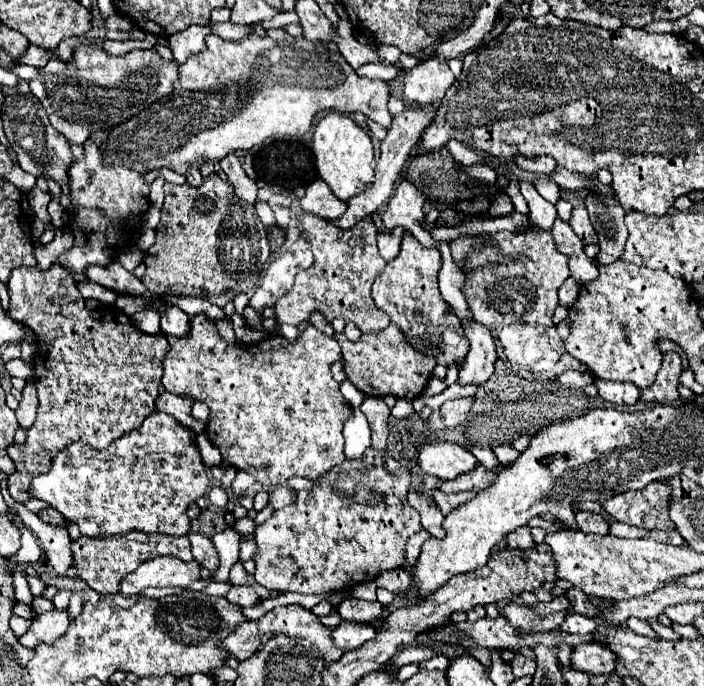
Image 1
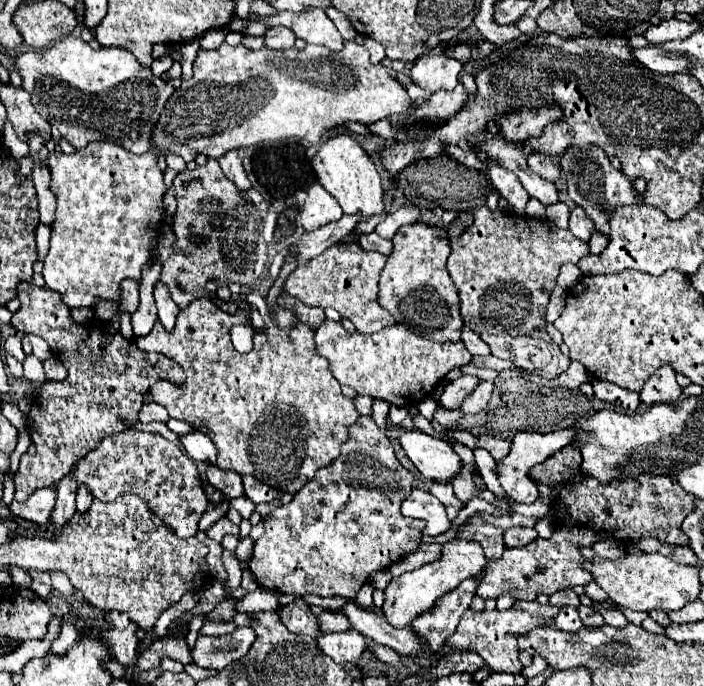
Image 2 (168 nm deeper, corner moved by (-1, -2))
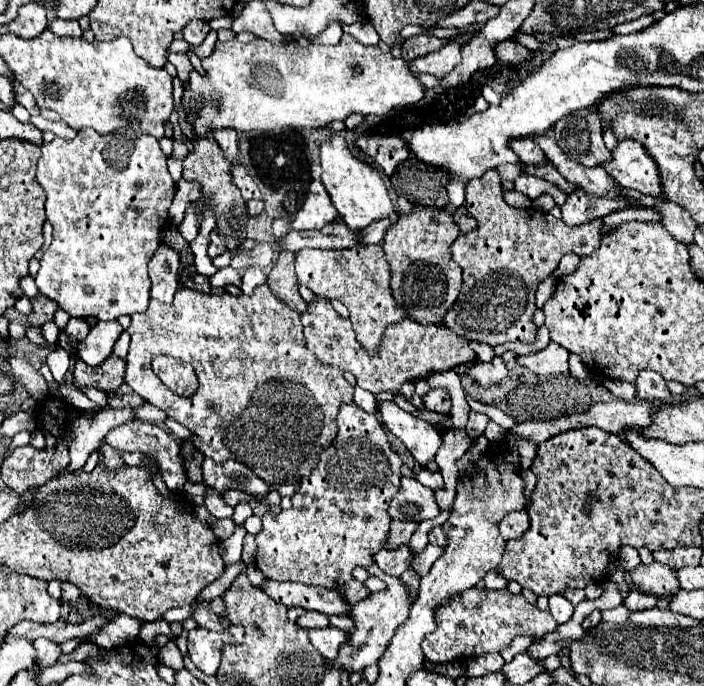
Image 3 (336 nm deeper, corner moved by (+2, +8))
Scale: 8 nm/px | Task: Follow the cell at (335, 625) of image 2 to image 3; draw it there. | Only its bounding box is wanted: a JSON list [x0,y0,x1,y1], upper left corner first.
[297,612,329,630]

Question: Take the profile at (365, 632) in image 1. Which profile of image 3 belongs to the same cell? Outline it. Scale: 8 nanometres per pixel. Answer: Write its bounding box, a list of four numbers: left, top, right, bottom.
[309,628,345,662]

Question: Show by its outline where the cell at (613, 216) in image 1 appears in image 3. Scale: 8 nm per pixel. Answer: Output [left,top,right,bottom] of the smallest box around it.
[553,108,611,166]

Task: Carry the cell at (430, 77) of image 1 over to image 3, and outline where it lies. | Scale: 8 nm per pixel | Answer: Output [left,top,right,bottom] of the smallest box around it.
[413,40,461,76]

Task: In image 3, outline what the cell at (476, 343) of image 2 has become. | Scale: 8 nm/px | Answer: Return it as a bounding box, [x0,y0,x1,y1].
[471,342,495,362]

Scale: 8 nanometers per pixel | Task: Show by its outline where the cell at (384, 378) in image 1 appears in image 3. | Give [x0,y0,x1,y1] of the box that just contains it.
[301,298,475,394]

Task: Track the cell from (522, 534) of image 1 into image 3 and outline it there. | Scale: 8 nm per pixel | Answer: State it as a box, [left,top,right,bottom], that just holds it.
[499,510,529,540]

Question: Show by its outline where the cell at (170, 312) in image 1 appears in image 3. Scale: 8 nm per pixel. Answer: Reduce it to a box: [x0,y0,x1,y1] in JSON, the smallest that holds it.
[149,244,181,304]

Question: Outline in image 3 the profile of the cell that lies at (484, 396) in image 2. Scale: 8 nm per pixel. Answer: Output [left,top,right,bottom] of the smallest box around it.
[469,356,507,386]

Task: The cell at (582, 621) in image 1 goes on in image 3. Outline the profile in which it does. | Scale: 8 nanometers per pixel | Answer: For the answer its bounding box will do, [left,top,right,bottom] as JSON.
[549,594,573,624]

